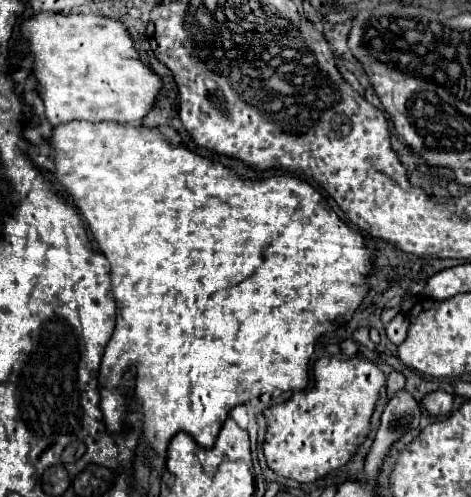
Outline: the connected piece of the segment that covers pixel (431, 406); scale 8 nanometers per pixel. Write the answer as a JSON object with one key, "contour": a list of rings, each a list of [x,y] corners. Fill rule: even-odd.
{"contour":[[[434,391],[434,393],[428,393],[424,397],[422,405],[430,415],[448,415],[452,411],[454,397],[446,391]]]}

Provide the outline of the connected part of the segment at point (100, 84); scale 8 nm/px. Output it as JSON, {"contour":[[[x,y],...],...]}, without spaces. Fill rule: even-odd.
{"contour":[[[48,11],[24,21],[22,35],[32,45],[34,75],[38,85],[44,87],[40,97],[52,125],[74,119],[136,125],[150,113],[160,95],[160,75],[140,61],[140,53],[126,25],[112,17],[94,13],[60,15]]]}

